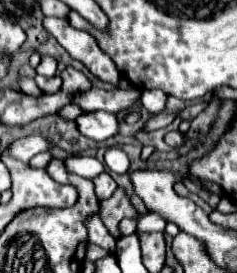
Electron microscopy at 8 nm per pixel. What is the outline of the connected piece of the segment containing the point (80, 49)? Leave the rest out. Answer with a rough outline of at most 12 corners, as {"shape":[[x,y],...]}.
{"shape":[[64,18],[42,20],[62,48],[98,80],[120,86],[120,74],[94,38]]}

